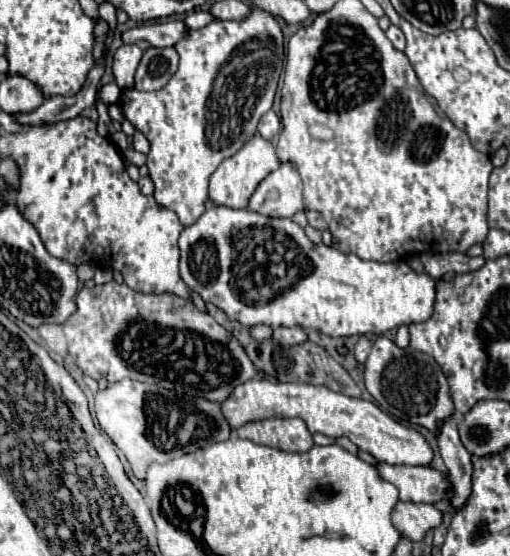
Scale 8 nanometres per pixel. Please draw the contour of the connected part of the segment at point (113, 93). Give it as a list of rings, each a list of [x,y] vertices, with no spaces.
[[[105,84],[105,86],[101,86],[101,100],[105,104],[115,104],[119,100],[119,94],[121,94],[121,90],[117,88],[117,84]]]

